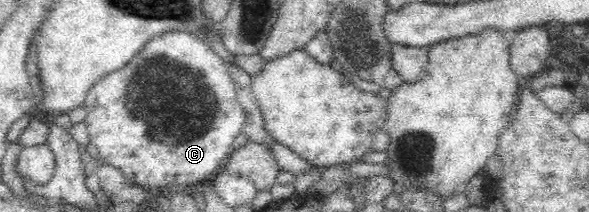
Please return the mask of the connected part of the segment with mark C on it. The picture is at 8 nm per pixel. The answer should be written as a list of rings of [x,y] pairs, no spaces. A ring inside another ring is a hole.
[[[169,31],[153,37],[149,43],[145,43],[141,53],[138,53],[137,57],[133,58],[125,67],[100,79],[89,90],[83,106],[87,111],[84,125],[88,132],[89,147],[99,158],[99,161],[115,167],[124,176],[124,179],[132,185],[155,191],[167,186],[188,186],[207,182],[207,180],[217,175],[224,169],[224,164],[232,153],[233,141],[242,133],[242,128],[246,121],[243,108],[235,95],[235,86],[233,86],[233,80],[229,75],[227,62],[217,56],[209,45],[203,42],[202,38],[188,31]]]

